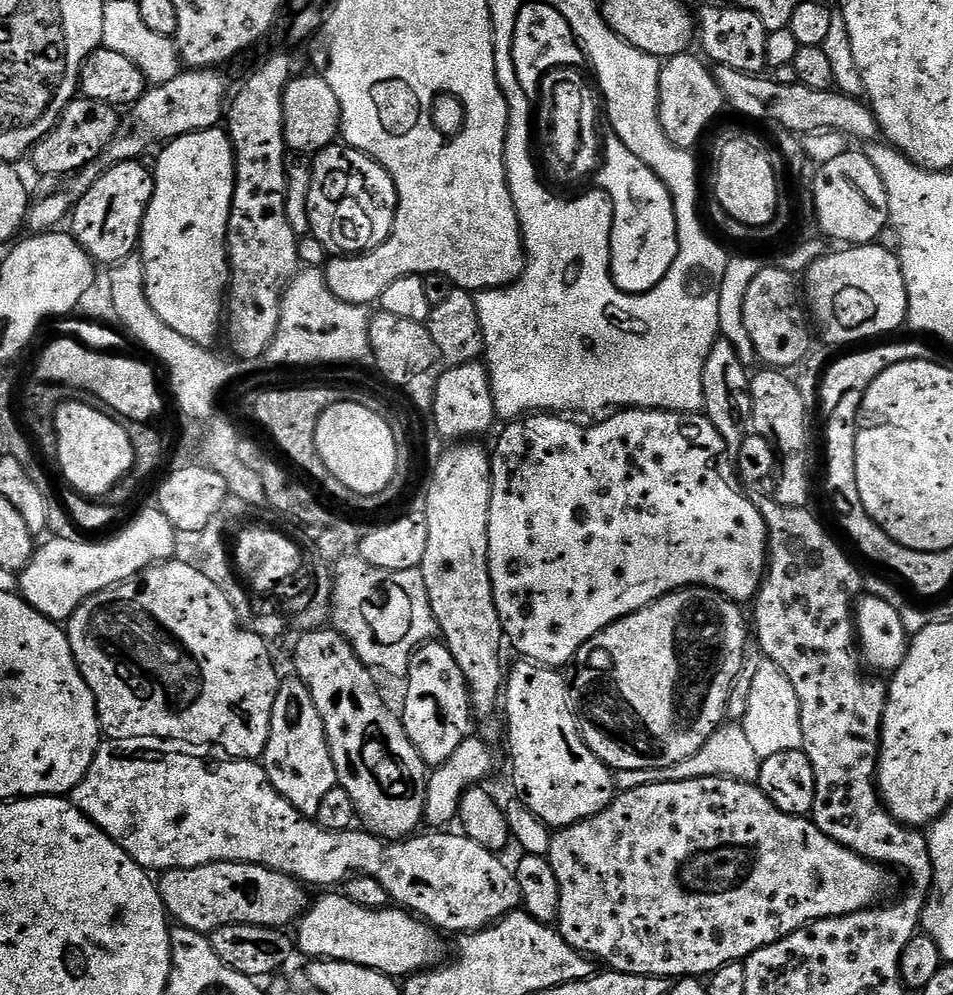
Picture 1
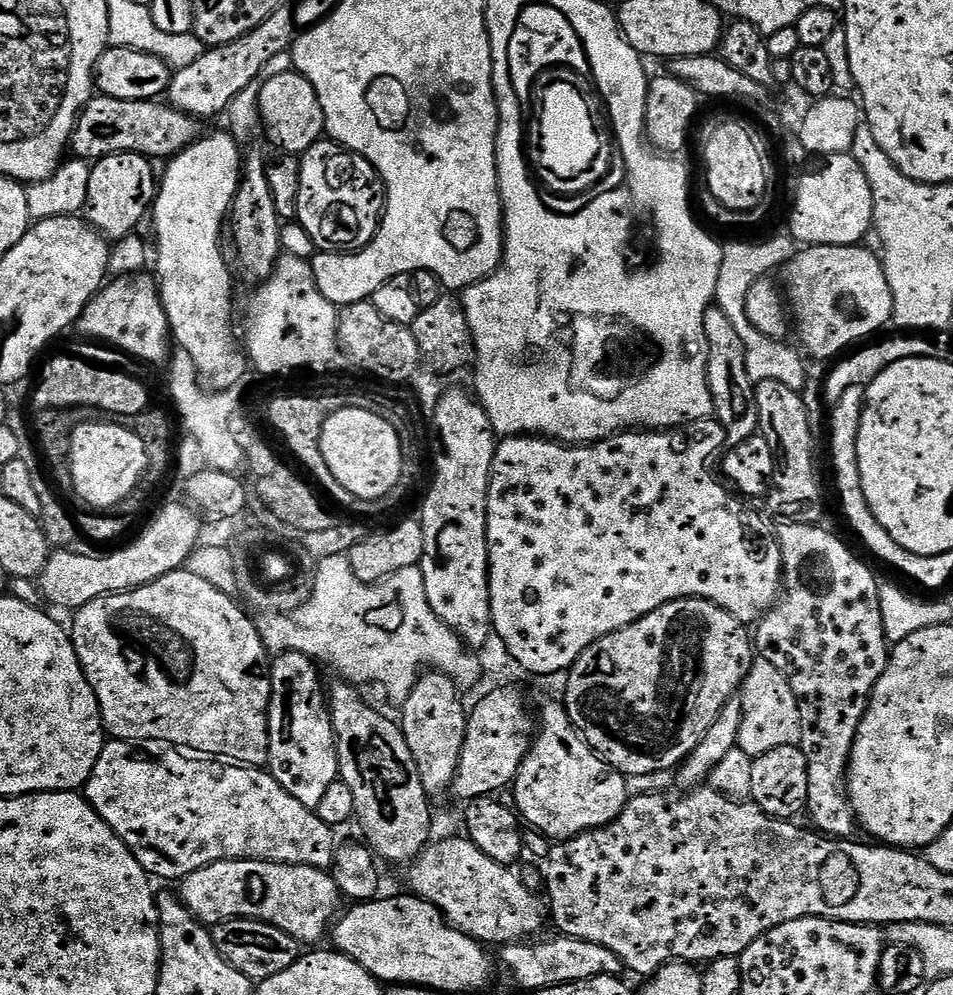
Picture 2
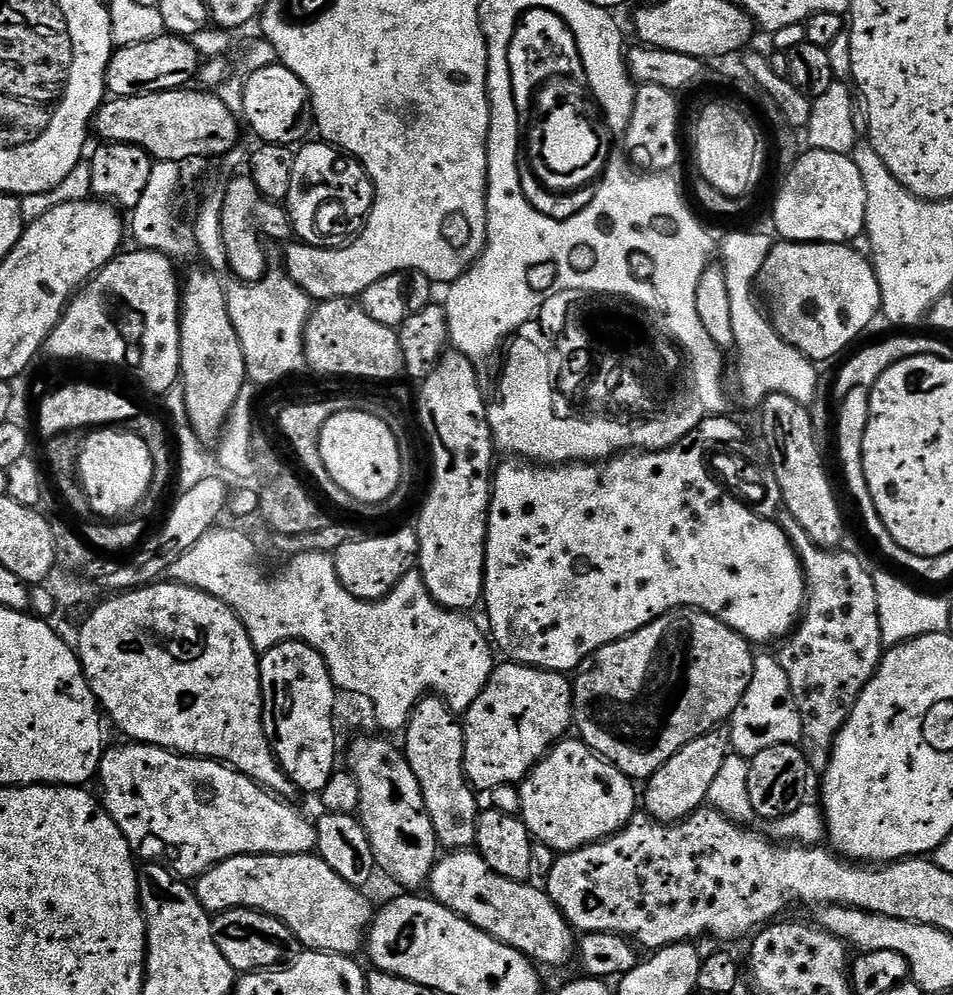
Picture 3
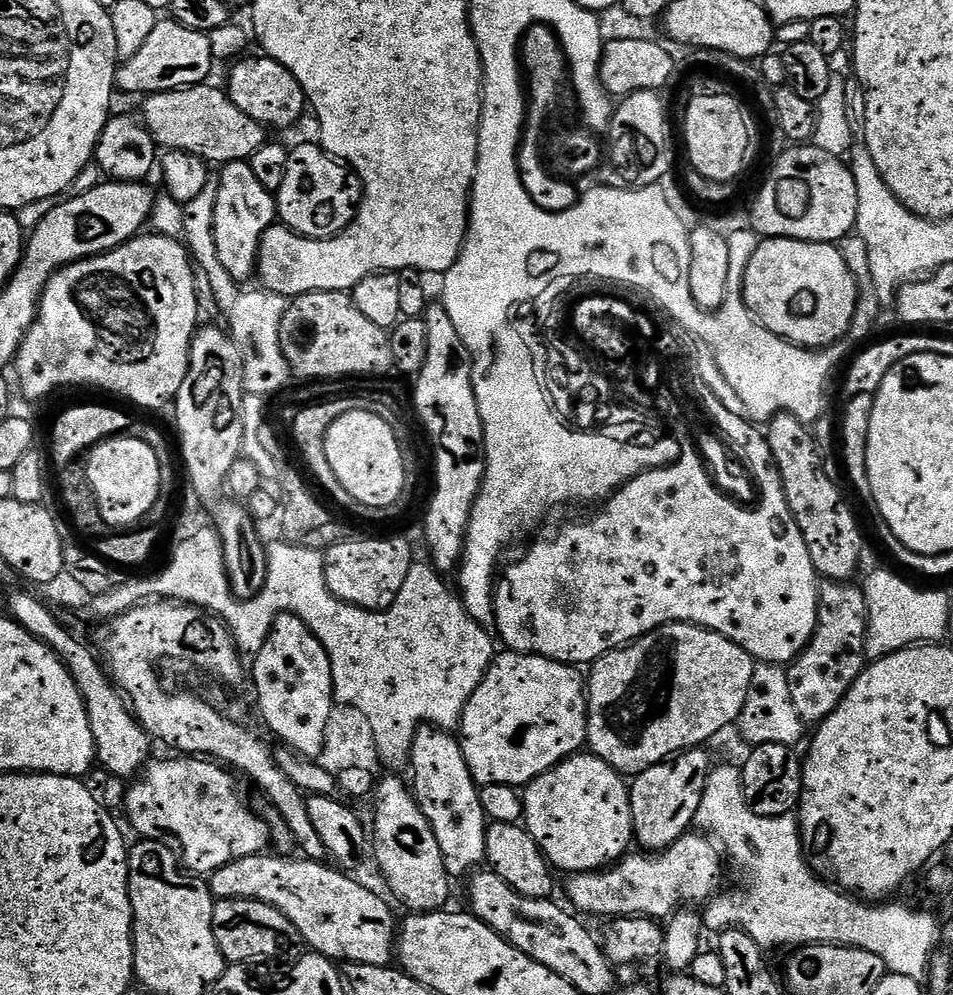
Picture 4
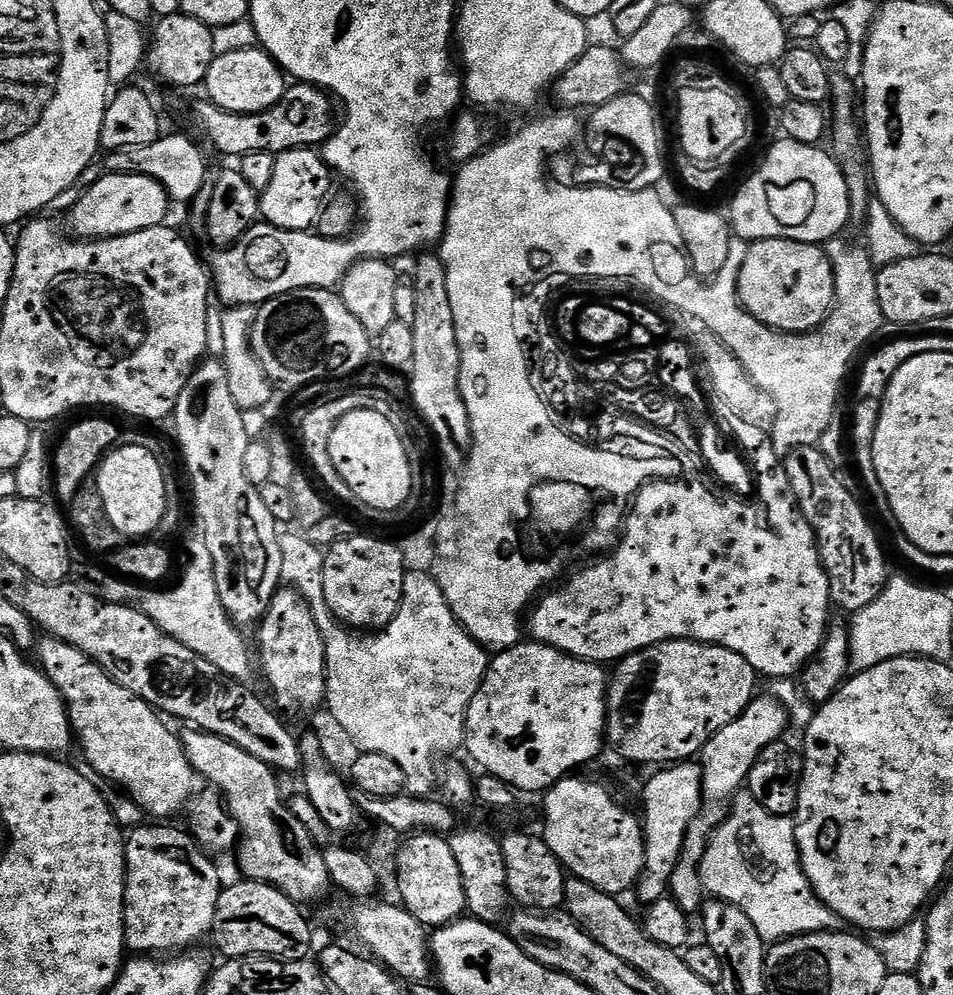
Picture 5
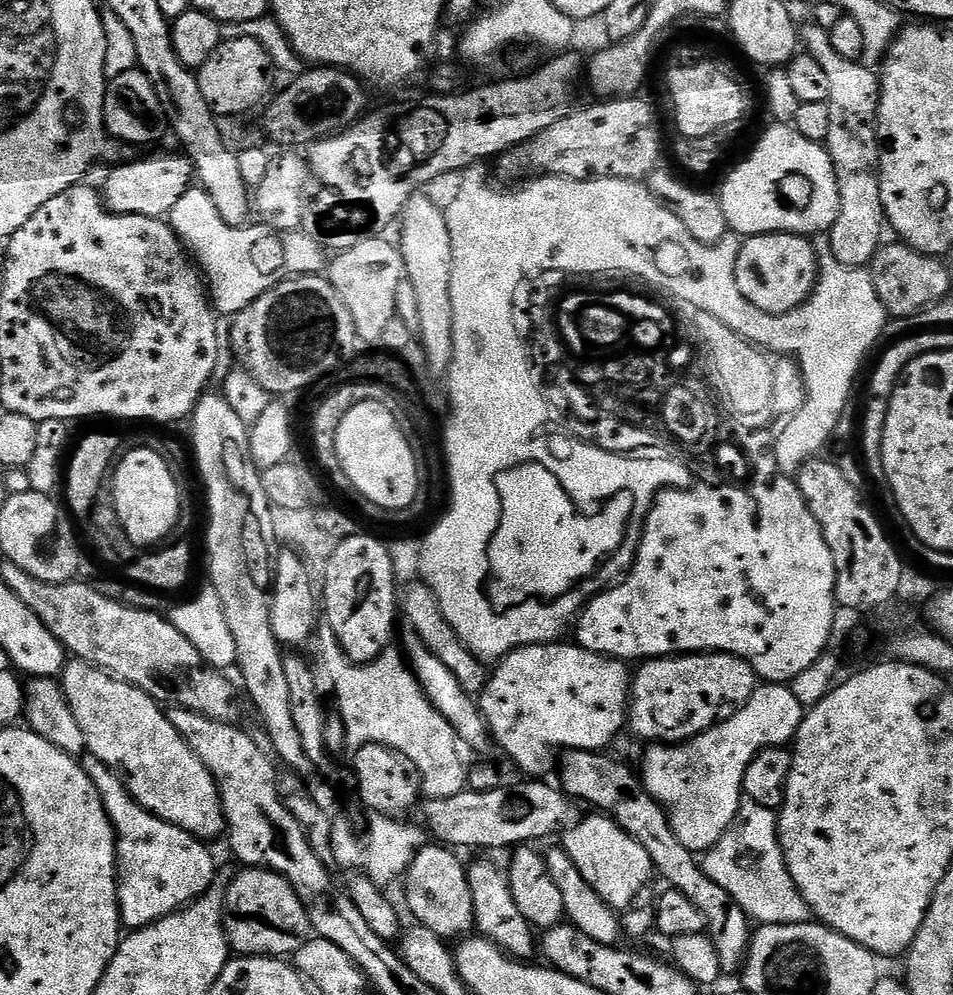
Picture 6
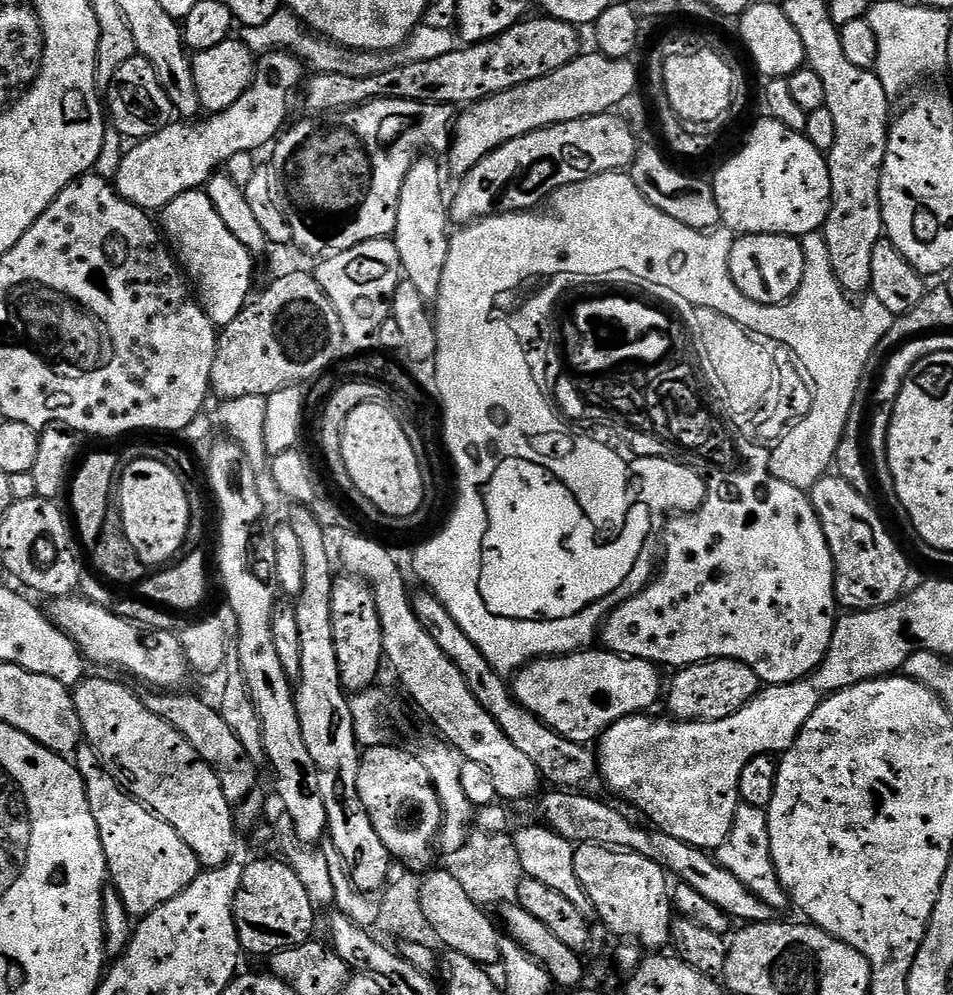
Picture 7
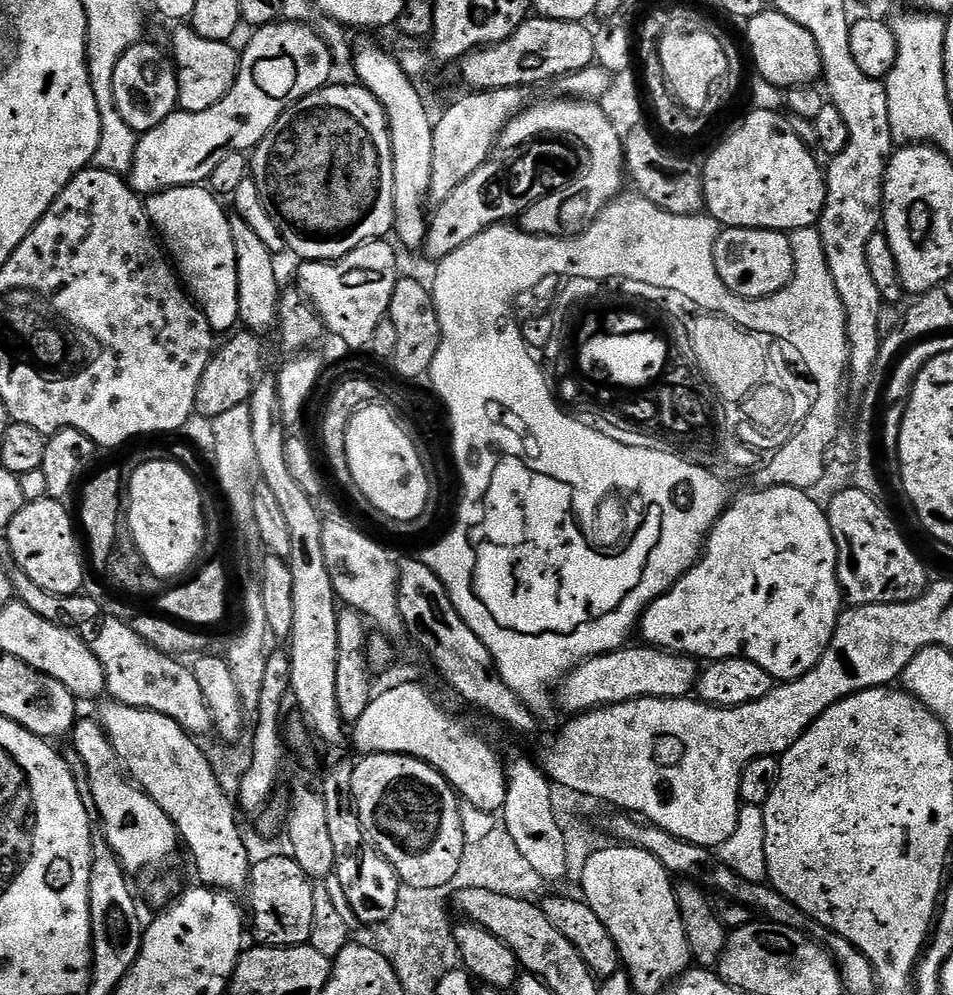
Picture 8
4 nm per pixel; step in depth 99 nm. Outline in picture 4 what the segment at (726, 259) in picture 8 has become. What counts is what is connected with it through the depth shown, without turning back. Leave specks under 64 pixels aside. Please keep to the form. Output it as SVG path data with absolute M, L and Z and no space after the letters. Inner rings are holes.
M770 236L761 239L758 250L750 258L744 275L745 306L766 330L772 331L784 340L807 349L827 348L839 344L852 331L852 319L856 316L856 306L862 295L861 285L856 276L846 266L839 247L835 243L823 244L813 240L795 240Z

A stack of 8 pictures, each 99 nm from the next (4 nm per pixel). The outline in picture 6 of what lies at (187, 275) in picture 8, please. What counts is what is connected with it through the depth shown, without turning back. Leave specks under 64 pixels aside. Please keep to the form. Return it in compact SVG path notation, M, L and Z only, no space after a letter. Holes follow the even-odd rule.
M199 186L189 187L188 192L174 202L170 223L202 273L210 303L221 317L231 318L237 312L246 310L250 302L284 280L292 280L295 276L315 276L326 268L324 249L304 235L303 231L278 233L259 222L242 228L230 226L222 214L218 214L214 198L210 198L210 194Z

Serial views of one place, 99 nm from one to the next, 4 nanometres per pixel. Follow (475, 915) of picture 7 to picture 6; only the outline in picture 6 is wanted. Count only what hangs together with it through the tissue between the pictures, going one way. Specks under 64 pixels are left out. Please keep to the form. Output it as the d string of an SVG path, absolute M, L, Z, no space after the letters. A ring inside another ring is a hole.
M429 846L414 858L403 877L404 900L412 911L417 925L434 930L445 941L464 938L473 931L474 902L470 898L470 882L465 861L460 861L455 851L447 846Z

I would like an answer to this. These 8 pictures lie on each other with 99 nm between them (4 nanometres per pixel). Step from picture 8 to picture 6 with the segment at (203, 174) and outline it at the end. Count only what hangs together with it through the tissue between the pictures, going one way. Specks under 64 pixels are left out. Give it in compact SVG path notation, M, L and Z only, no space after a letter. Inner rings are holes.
M148 156L145 160L124 164L121 168L113 167L102 189L102 199L108 211L115 212L117 216L164 218L171 213L174 202L188 192L193 180L192 161L187 156Z

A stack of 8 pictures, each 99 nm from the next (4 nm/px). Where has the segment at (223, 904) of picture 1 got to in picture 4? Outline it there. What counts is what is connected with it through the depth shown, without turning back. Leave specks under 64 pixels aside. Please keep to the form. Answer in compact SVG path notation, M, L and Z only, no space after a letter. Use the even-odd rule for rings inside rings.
M261 854L259 856L247 856L241 860L230 862L226 866L219 868L217 872L211 873L210 887L212 895L216 900L257 900L258 902L266 902L270 906L277 908L282 914L286 914L286 918L290 918L290 922L294 922L294 926L298 930L298 934L302 934L305 945L313 953L326 957L333 962L347 962L349 964L365 964L366 966L382 966L383 968L389 967L393 963L394 953L396 950L396 941L398 939L398 916L388 909L388 904L376 892L371 892L364 884L359 884L356 880L351 880L351 875L345 874L339 867L331 866L327 863L318 860L309 860L307 858L299 858L300 860L292 860L296 858L289 858L284 854Z

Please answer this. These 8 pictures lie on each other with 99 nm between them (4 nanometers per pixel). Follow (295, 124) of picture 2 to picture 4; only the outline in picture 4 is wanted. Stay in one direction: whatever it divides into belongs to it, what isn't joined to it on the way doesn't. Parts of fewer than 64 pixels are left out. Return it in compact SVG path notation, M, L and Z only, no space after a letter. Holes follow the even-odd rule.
M241 59L231 65L233 68L228 76L226 91L234 106L238 106L238 110L250 114L250 118L254 118L269 129L288 128L291 124L298 123L304 108L306 112L306 97L294 74L290 74L290 70L286 70L286 66L282 66L276 60L248 59Z

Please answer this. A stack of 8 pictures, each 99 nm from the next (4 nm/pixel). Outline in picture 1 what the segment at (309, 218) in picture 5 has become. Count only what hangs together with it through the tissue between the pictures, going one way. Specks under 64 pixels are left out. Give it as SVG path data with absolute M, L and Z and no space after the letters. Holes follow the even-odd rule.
M343 142L315 153L311 166L310 235L322 244L326 252L350 257L367 253L386 242L396 217L396 187L390 173L365 152L349 148Z

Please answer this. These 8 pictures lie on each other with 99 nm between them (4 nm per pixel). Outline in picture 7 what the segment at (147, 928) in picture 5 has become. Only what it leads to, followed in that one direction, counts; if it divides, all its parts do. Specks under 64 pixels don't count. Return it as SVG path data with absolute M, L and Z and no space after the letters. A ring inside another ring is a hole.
M80 746L74 753L74 763L86 785L90 814L94 814L94 822L98 822L111 887L122 898L129 916L149 916L158 910L158 906L182 894L182 890L186 890L190 882L200 876L200 860L194 850L182 842L174 826L158 818L145 804L125 792L124 787L108 773L95 748Z

